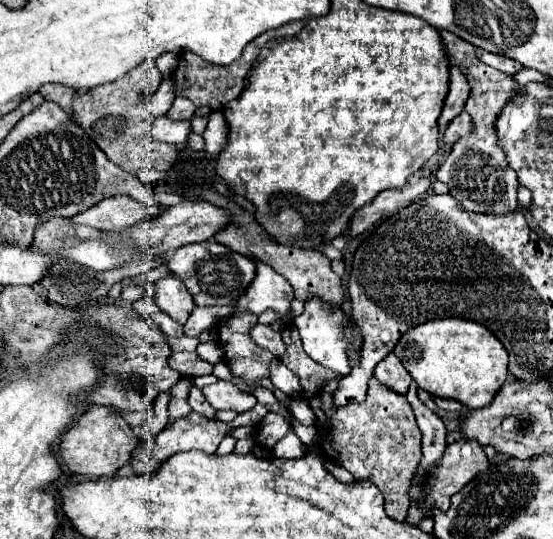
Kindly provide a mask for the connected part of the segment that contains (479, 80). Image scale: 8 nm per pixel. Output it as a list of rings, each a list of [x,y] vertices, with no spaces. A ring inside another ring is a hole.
[[[441,31],[441,37],[447,47],[451,65],[457,67],[459,71],[463,71],[471,85],[471,97],[467,101],[465,111],[473,117],[475,129],[473,129],[473,135],[467,135],[465,139],[459,139],[453,145],[449,157],[437,169],[437,179],[441,183],[449,185],[449,195],[453,195],[463,205],[465,211],[475,211],[475,213],[483,213],[483,215],[513,213],[513,211],[517,211],[519,181],[517,181],[515,171],[509,167],[509,163],[505,159],[503,147],[499,145],[495,123],[497,123],[503,107],[517,95],[519,83],[513,77],[481,63],[475,55],[475,47],[471,43],[465,43],[465,39],[461,39],[449,31]]]

